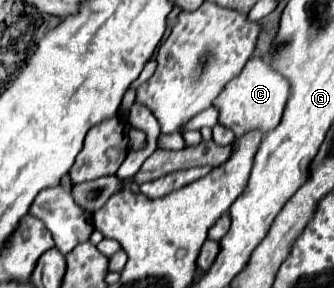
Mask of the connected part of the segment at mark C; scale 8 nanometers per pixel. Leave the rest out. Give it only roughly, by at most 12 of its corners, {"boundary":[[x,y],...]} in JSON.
{"boundary":[[260,57],[228,81],[214,105],[242,137],[272,131],[290,83]]}

